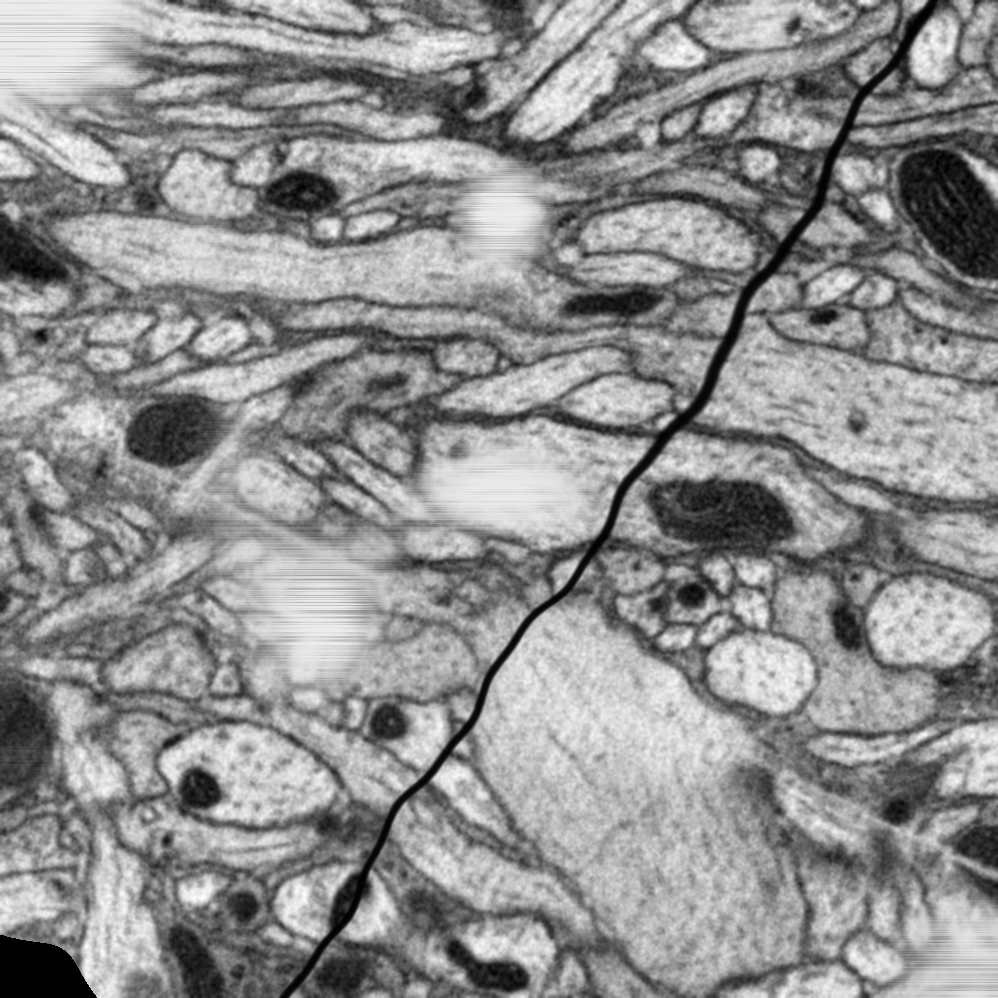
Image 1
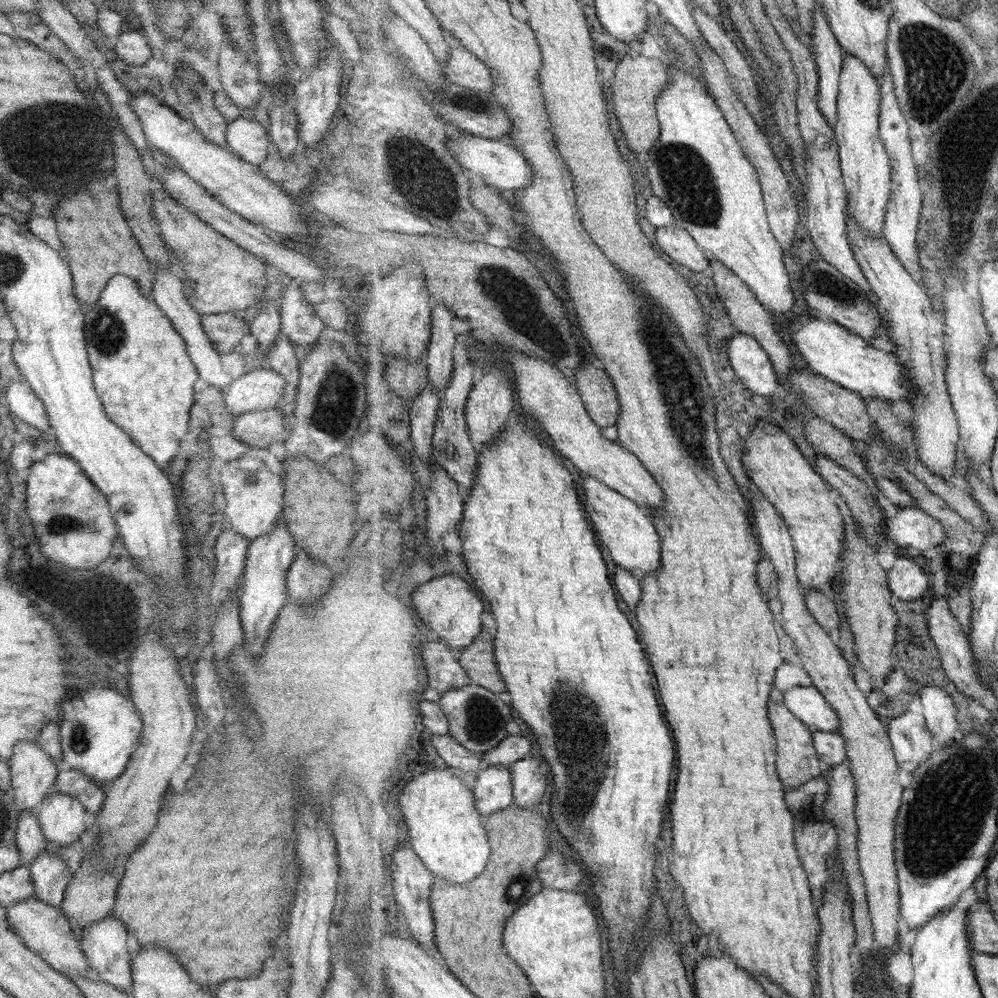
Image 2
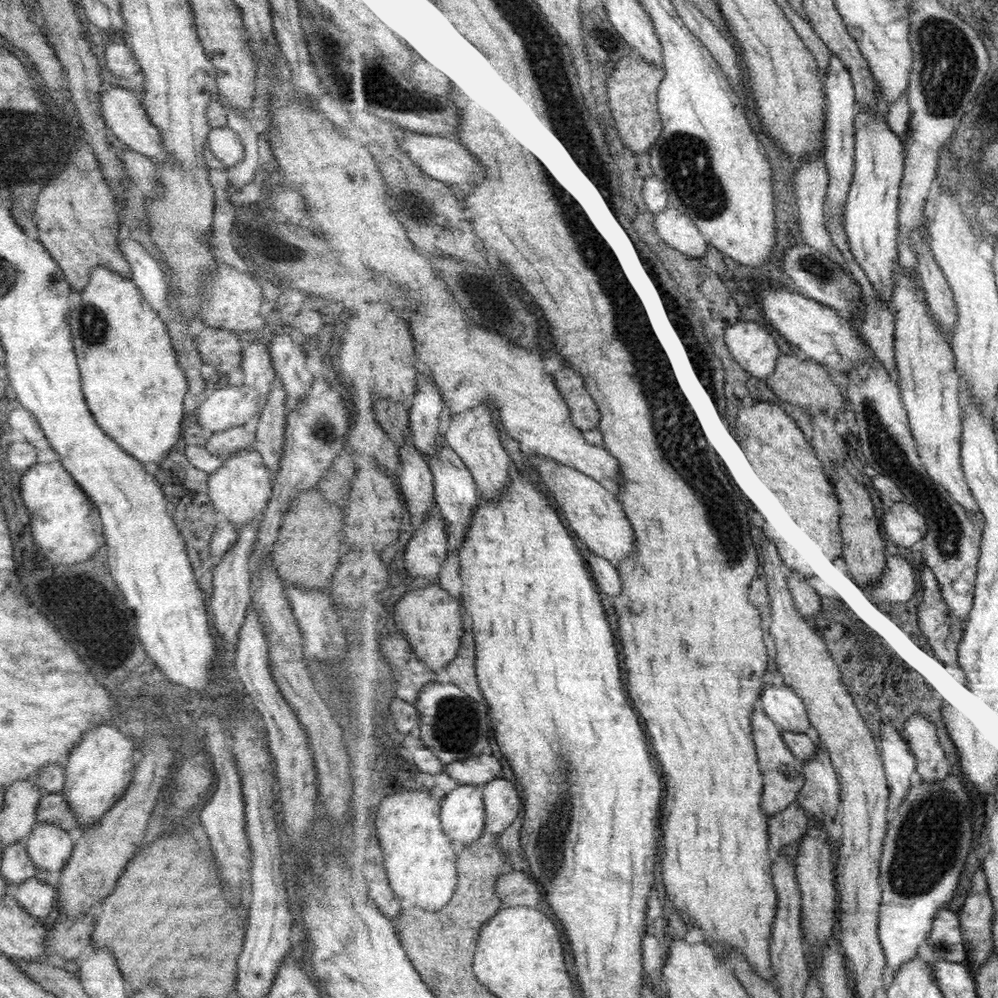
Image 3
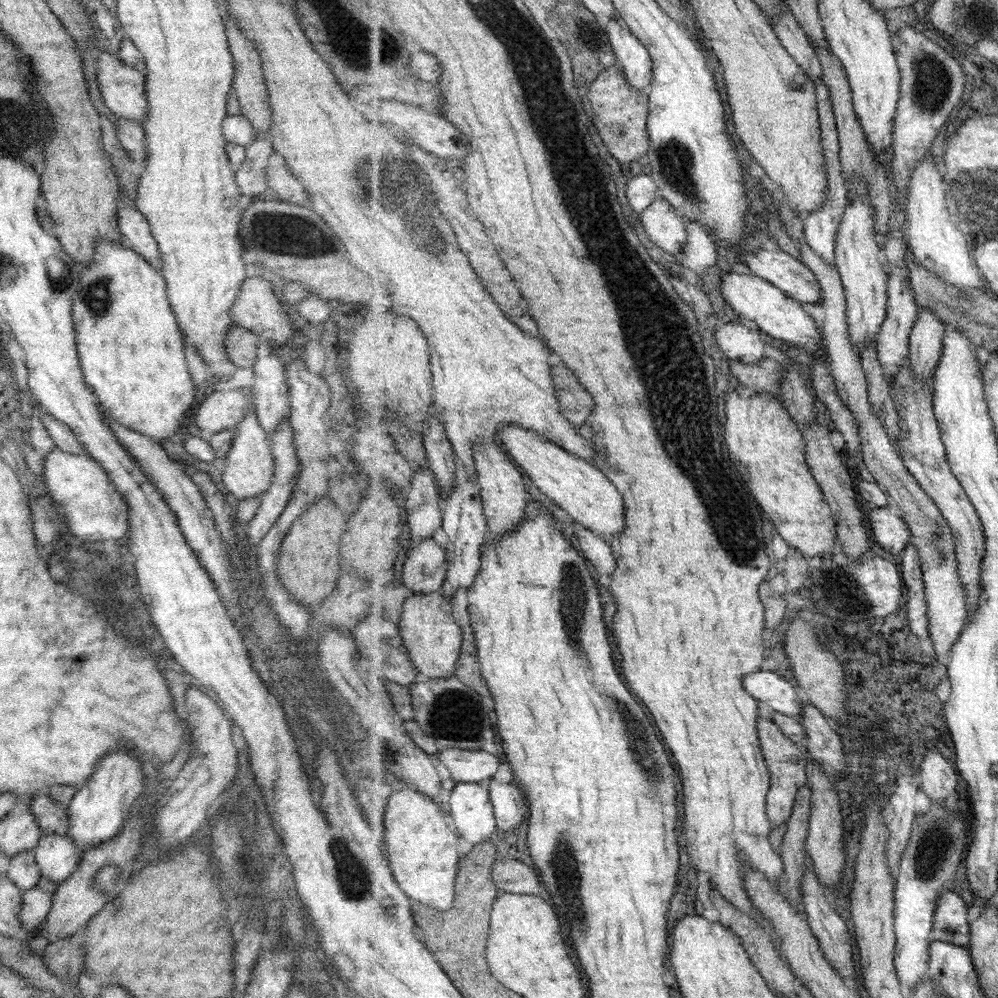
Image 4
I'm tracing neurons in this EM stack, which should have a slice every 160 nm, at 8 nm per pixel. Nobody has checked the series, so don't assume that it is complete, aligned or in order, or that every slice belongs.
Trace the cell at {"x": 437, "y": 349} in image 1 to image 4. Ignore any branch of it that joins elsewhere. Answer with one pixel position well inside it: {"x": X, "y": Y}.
{"x": 577, "y": 404}

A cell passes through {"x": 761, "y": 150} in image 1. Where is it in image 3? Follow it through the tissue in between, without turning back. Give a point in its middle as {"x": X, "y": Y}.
{"x": 900, "y": 581}

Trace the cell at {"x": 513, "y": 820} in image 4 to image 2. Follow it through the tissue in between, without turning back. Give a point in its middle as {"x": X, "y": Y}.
{"x": 530, "y": 780}

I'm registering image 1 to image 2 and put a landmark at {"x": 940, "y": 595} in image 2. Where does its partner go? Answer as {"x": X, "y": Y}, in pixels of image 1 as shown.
{"x": 787, "y": 150}

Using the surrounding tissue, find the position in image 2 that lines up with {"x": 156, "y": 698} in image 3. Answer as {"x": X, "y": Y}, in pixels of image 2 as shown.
{"x": 170, "y": 687}

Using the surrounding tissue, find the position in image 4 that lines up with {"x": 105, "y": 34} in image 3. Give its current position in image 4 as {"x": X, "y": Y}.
{"x": 117, "y": 24}

